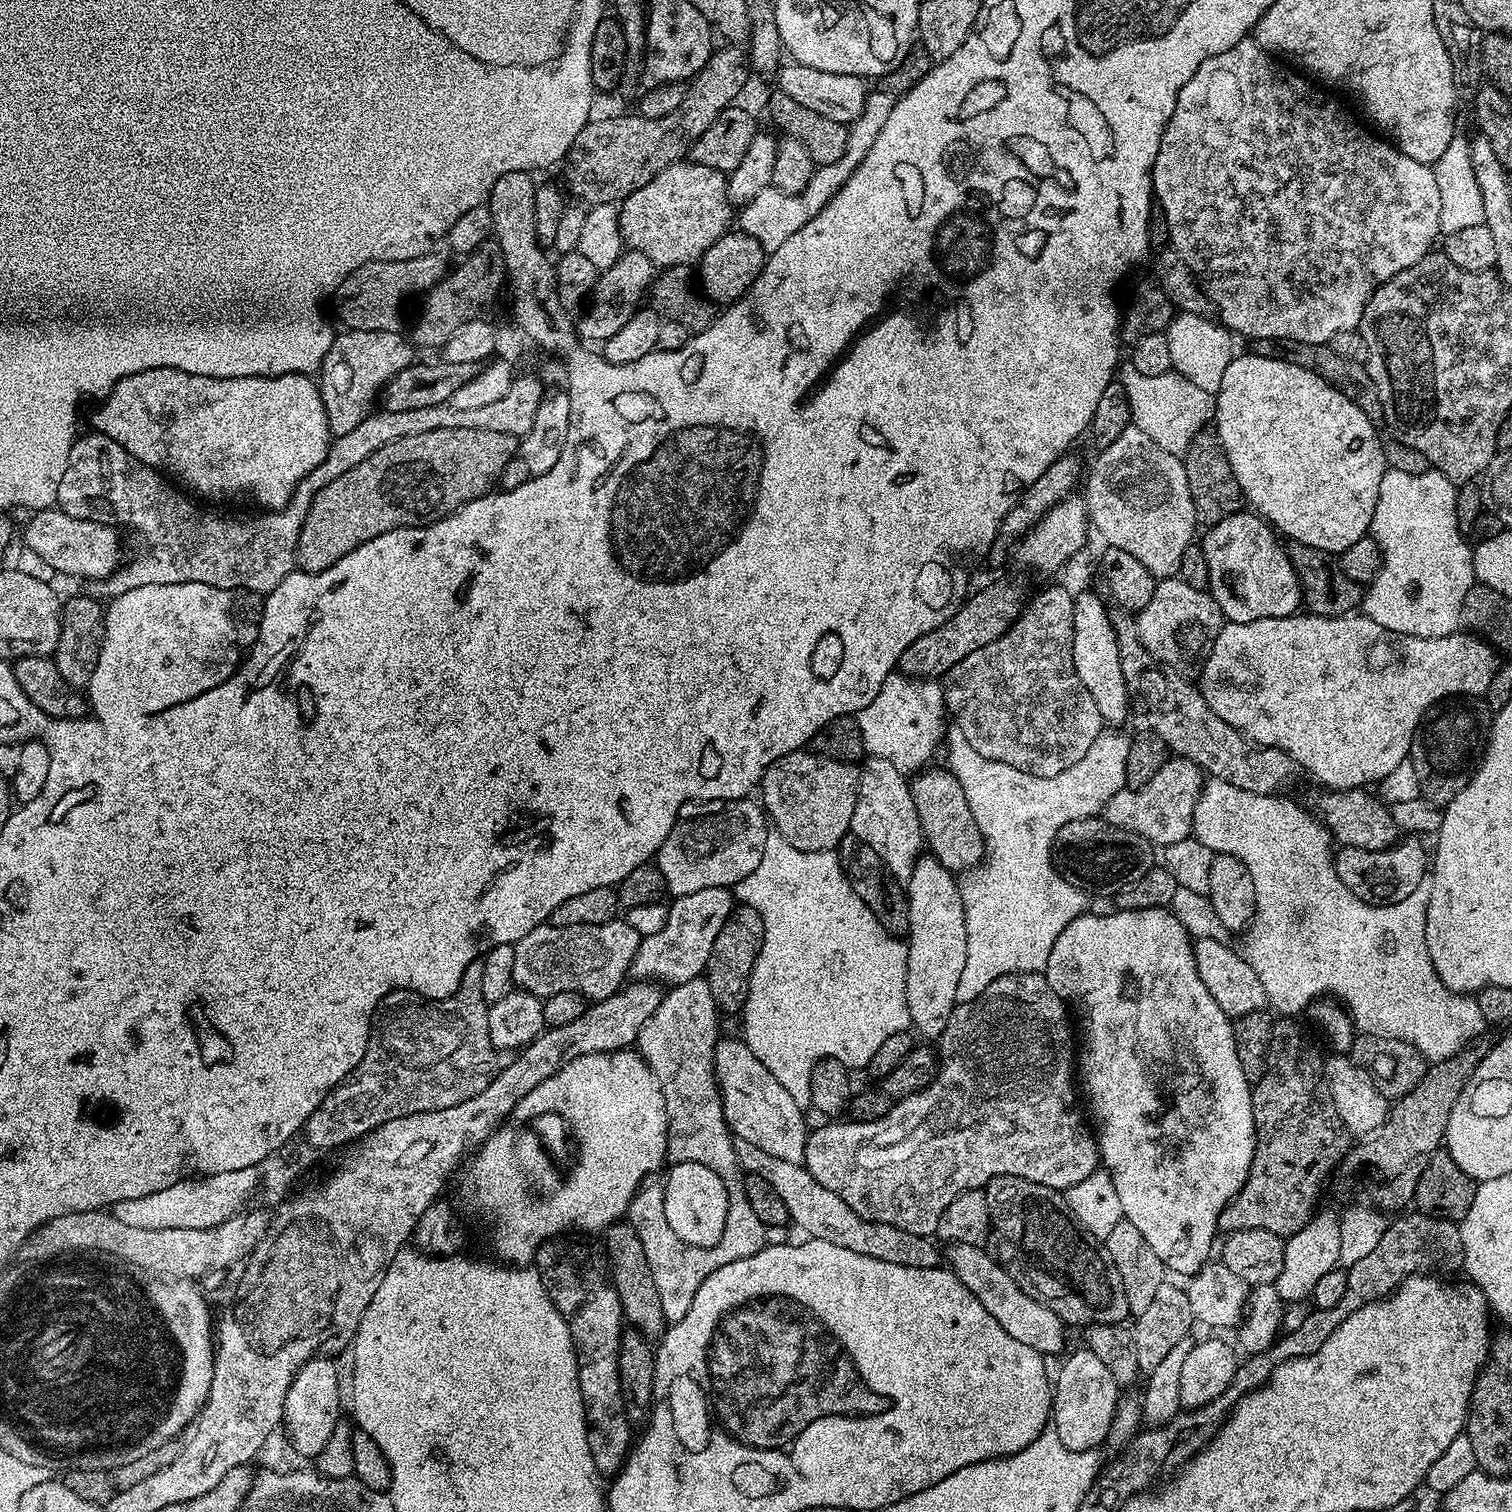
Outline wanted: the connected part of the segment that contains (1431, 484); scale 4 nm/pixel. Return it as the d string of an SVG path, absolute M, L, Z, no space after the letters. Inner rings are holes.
M1388 468L1382 478L1382 486L1378 486L1378 506L1374 506L1374 518L1370 535L1380 548L1380 567L1376 569L1370 583L1367 585L1362 601L1363 615L1369 616L1378 626L1386 626L1386 630L1401 636L1449 636L1451 632L1461 627L1460 615L1462 614L1462 602L1466 602L1466 594L1472 588L1476 575L1472 565L1471 543L1464 541L1465 533L1458 526L1458 514L1456 513L1456 489L1457 485L1435 470L1429 470L1422 474L1406 474L1403 470Z

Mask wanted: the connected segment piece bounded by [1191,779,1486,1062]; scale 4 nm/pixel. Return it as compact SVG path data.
M1209 779L1200 790L1200 797L1194 806L1192 815L1191 835L1203 846L1209 848L1214 854L1225 852L1231 856L1238 856L1250 870L1250 878L1254 878L1254 898L1256 899L1256 914L1252 917L1251 924L1246 929L1243 937L1243 955L1246 957L1252 969L1258 974L1258 982L1262 982L1262 990L1266 990L1266 998L1271 1007L1276 1007L1277 1013L1285 1017L1292 1018L1309 1007L1312 1001L1331 994L1339 1000L1348 1010L1352 1017L1352 1023L1357 1033L1366 1036L1385 1036L1386 1038L1398 1038L1402 1042L1410 1042L1424 1055L1425 1061L1435 1062L1445 1060L1451 1056L1457 1056L1464 1048L1473 1043L1477 1038L1483 1037L1486 1025L1482 1018L1482 1010L1478 1010L1478 1002L1471 995L1451 992L1438 978L1434 966L1430 962L1430 954L1426 950L1426 906L1430 902L1430 890L1432 889L1431 879L1426 878L1419 886L1411 891L1406 898L1396 904L1381 904L1379 906L1368 904L1366 901L1357 900L1355 897L1346 894L1344 884L1340 881L1339 874L1336 873L1336 865L1331 859L1316 860L1319 856L1324 856L1328 852L1328 847L1333 847L1334 841L1327 828L1311 811L1307 812L1300 804L1295 804L1292 800L1287 800L1284 794L1273 794L1271 796L1259 796L1253 792L1242 790L1225 780Z

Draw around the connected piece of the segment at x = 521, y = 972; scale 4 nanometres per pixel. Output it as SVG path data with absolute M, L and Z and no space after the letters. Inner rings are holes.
M624 918L598 926L539 924L514 946L513 985L541 998L574 990L592 1002L605 1000L619 992L625 983L624 975L629 975L641 939Z

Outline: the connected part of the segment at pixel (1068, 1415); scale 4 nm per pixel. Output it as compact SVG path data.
M1080 1346L1073 1356L1067 1356L1063 1357L1060 1373L1054 1376L1050 1420L1066 1450L1090 1452L1105 1443L1116 1404L1122 1396L1110 1370L1106 1370L1106 1365L1087 1346Z

